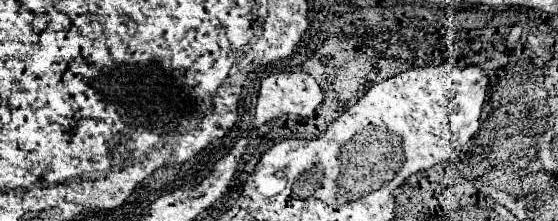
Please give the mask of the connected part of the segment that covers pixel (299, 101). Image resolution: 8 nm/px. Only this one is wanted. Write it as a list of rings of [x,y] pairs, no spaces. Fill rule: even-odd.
[[[274,73],[260,83],[256,125],[264,125],[284,113],[300,117],[314,115],[322,103],[322,91],[308,73]]]

